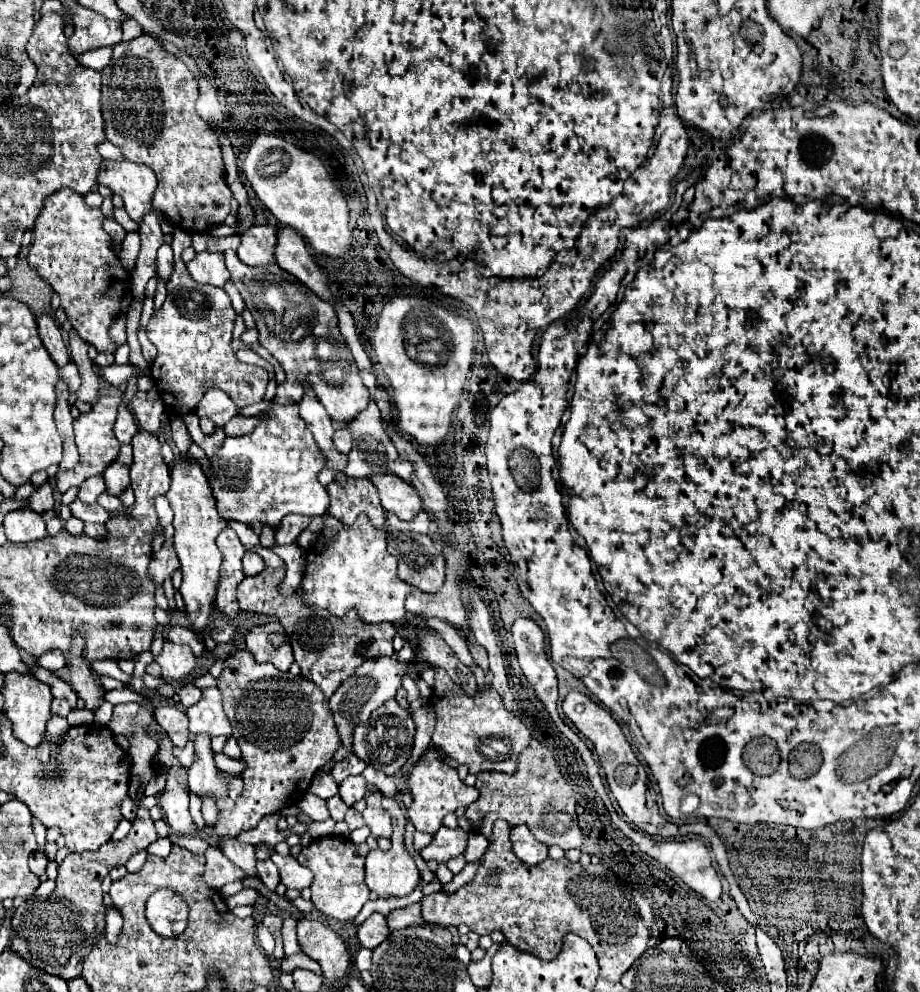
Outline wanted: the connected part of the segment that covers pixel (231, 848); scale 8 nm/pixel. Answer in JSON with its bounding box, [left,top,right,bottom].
[219,839,259,879]

